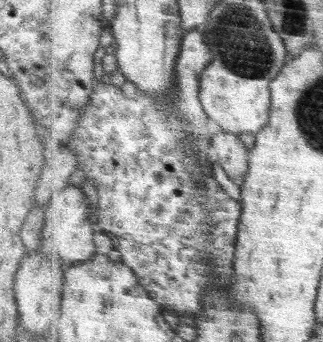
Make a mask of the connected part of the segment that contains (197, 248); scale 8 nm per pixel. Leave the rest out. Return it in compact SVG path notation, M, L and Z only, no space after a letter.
M194 31L188 32L184 37L182 44L182 51L178 58L176 68L176 88L174 88L174 96L172 100L158 100L157 96L149 96L141 94L137 98L129 99L121 86L113 85L112 83L106 84L96 83L94 86L94 95L92 96L89 106L82 110L81 120L79 121L77 130L73 135L67 146L67 150L62 154L65 158L65 164L69 171L74 173L80 178L89 178L97 184L99 200L95 204L95 220L96 226L105 231L113 240L114 248L122 254L122 261L125 264L134 268L137 276L142 281L142 285L147 287L150 295L156 301L159 301L165 310L173 309L181 318L185 320L187 312L192 312L195 316L191 318L198 318L202 312L206 310L206 296L213 291L219 291L226 299L233 296L235 290L233 287L236 281L234 266L237 256L238 246L238 232L241 230L242 214L244 211L242 202L235 200L229 196L225 189L215 179L215 170L213 164L207 160L209 158L209 146L213 146L213 138L209 137L209 115L203 110L203 104L199 100L199 88L201 88L201 72L205 72L211 66L214 60L214 53L211 50L210 44L207 41L206 34Z

